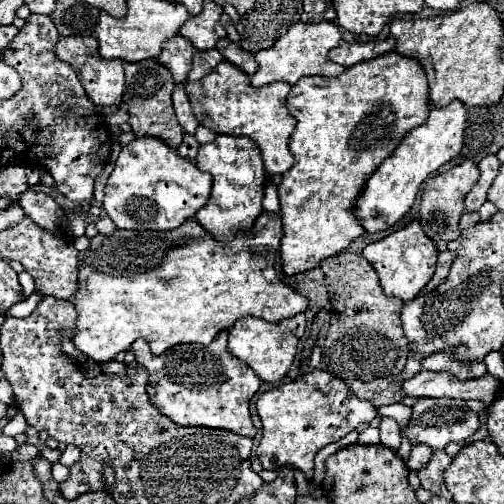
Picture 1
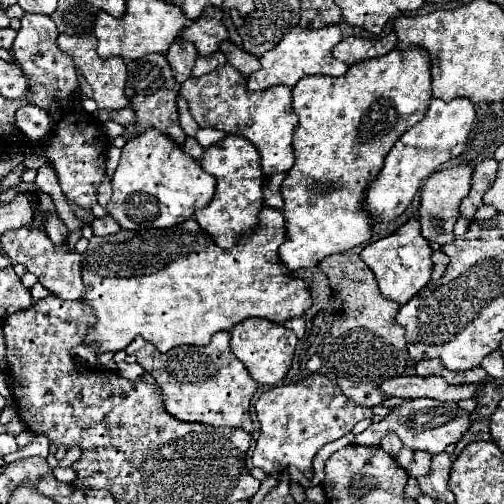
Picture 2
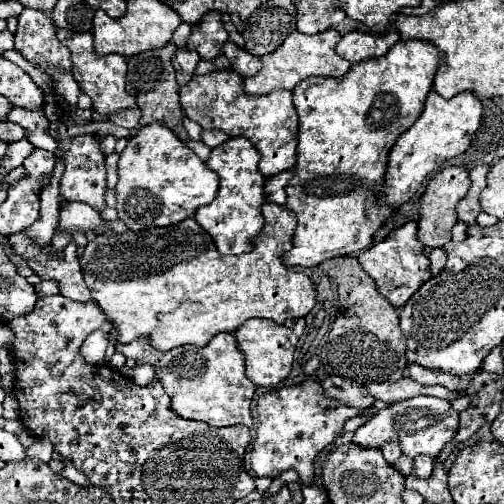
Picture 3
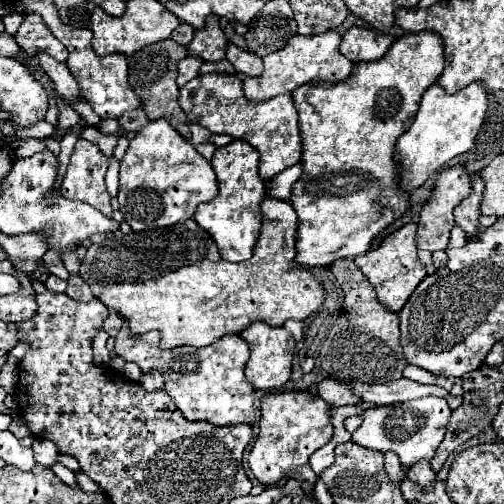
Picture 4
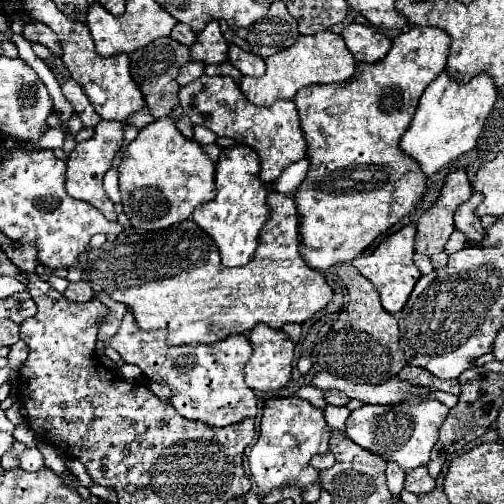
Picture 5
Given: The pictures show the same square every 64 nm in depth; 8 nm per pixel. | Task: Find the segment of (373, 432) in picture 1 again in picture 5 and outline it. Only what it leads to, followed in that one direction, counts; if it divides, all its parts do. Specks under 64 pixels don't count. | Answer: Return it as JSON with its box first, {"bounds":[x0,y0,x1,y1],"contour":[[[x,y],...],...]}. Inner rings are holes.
{"bounds":[346,400,448,472],"contour":[[[422,400],[416,406],[392,404],[392,406],[362,406],[354,410],[346,422],[346,434],[358,446],[382,456],[384,460],[398,462],[406,472],[428,464],[430,452],[438,440],[438,430],[446,420],[448,406],[438,400]]]}

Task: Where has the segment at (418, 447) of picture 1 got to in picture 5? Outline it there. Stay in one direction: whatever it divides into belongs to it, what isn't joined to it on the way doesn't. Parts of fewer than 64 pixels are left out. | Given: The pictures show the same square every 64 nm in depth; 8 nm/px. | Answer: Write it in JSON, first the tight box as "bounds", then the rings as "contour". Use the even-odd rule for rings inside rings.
{"bounds":[404,466,436,494],"contour":[[[418,466],[418,468],[414,468],[414,470],[410,470],[406,474],[406,484],[404,486],[410,492],[426,494],[426,492],[432,492],[432,488],[436,486],[436,482],[434,482],[434,478],[430,478],[426,466]]]}

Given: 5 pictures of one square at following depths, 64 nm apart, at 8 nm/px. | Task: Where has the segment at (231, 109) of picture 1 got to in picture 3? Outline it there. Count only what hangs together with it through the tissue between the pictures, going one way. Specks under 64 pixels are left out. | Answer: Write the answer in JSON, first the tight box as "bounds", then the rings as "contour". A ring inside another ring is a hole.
{"bounds":[180,70,298,176],"contour":[[[216,70],[204,76],[194,76],[188,84],[180,86],[180,104],[186,116],[198,122],[206,130],[222,130],[228,136],[248,138],[262,156],[262,174],[274,176],[278,172],[290,170],[296,164],[296,136],[298,136],[298,114],[292,104],[290,90],[274,90],[264,96],[250,96],[244,92],[244,78],[234,70]]]}

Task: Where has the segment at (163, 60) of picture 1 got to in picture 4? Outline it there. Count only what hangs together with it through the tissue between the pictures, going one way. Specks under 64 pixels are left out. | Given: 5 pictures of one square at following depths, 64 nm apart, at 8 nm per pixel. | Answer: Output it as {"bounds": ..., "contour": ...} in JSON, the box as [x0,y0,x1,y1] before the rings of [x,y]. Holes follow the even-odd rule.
{"bounds":[178,56,202,88],"contour":[[[186,56],[178,62],[178,86],[182,88],[186,82],[190,82],[192,78],[198,76],[198,68],[202,66],[202,60],[198,56]]]}

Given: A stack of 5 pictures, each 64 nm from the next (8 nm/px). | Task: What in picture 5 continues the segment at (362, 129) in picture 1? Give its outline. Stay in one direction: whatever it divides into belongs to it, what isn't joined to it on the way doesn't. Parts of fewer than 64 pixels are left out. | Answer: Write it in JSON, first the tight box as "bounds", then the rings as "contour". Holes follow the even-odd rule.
{"bounds":[294,28,448,270],"contour":[[[410,28],[408,32],[400,34],[398,38],[394,38],[392,48],[388,50],[388,54],[374,64],[366,64],[360,62],[354,70],[354,76],[342,84],[326,84],[326,86],[304,86],[300,88],[300,92],[296,92],[294,96],[294,104],[298,108],[298,116],[300,116],[300,128],[306,134],[306,158],[310,160],[310,168],[306,178],[302,180],[302,184],[296,188],[294,192],[294,202],[296,202],[296,210],[300,212],[300,256],[302,260],[316,270],[326,270],[334,264],[342,264],[342,262],[352,262],[356,256],[360,256],[382,232],[386,232],[392,224],[396,224],[402,216],[410,214],[414,210],[414,206],[418,204],[418,200],[422,198],[424,190],[426,190],[426,176],[420,172],[420,168],[416,168],[416,164],[412,164],[412,158],[406,158],[400,148],[398,142],[402,138],[402,134],[408,130],[412,118],[414,118],[414,110],[418,104],[418,98],[422,96],[422,92],[426,90],[426,86],[436,80],[444,68],[446,68],[446,58],[448,58],[448,34],[440,32],[440,28]]]}

